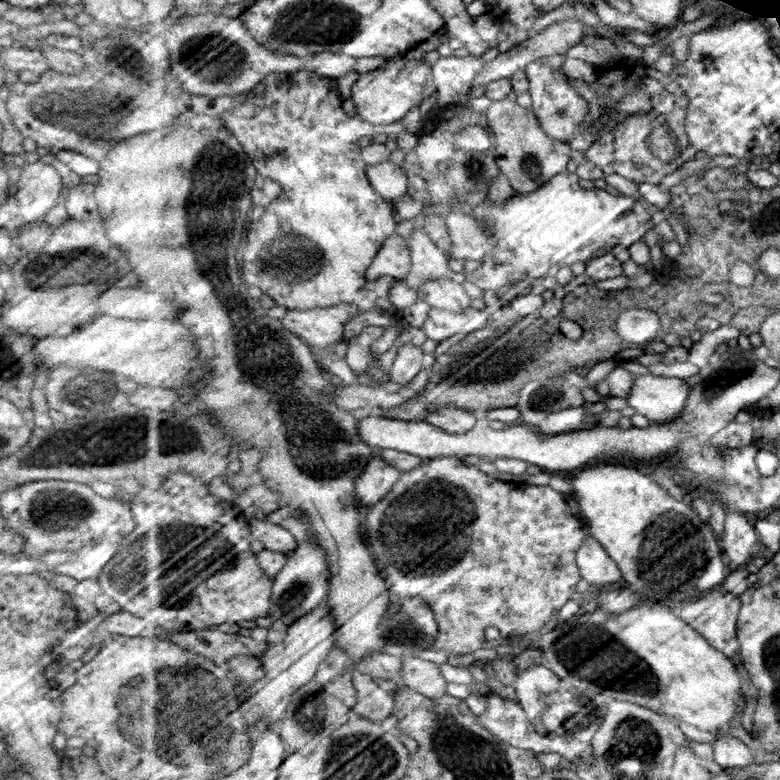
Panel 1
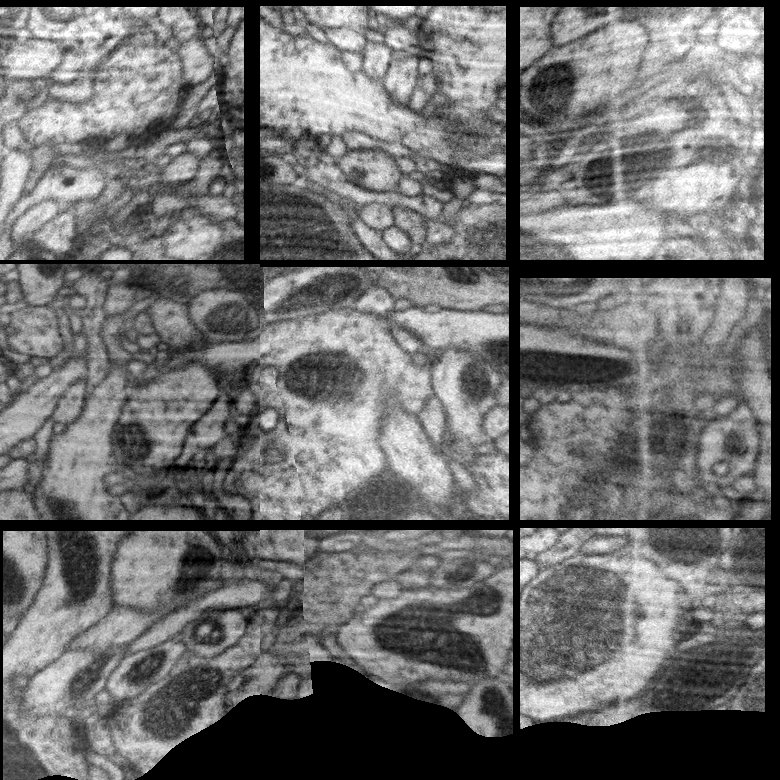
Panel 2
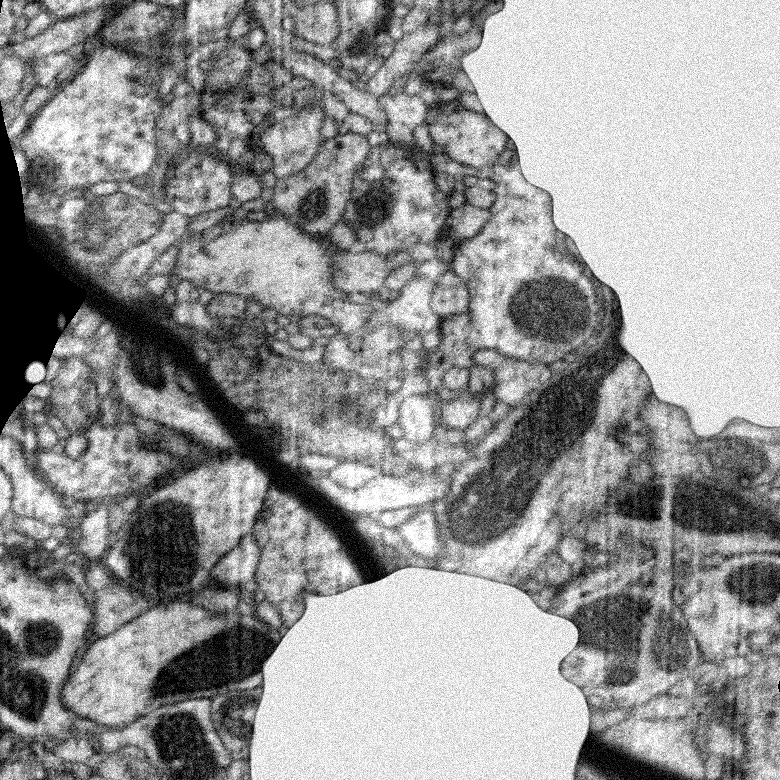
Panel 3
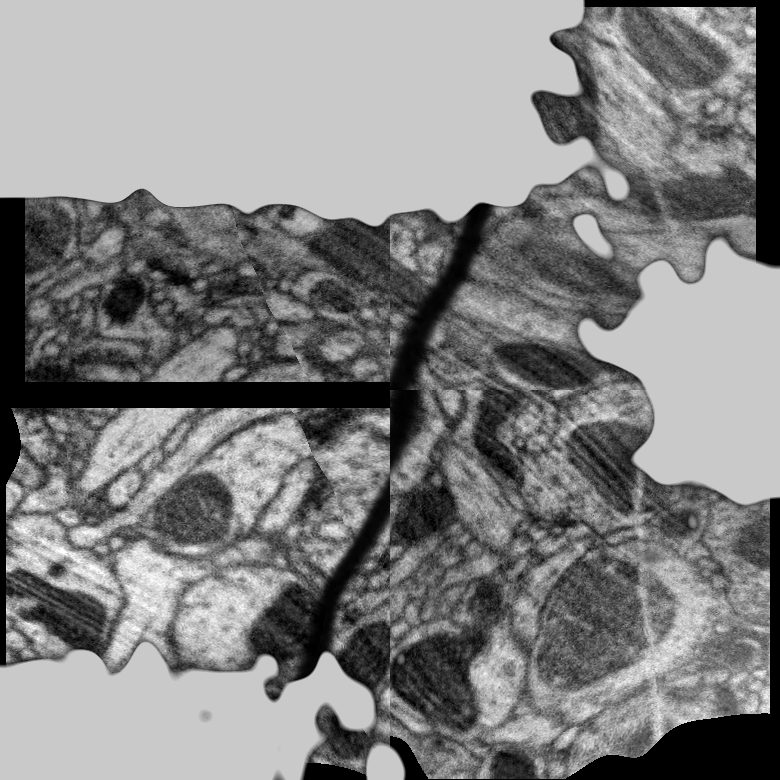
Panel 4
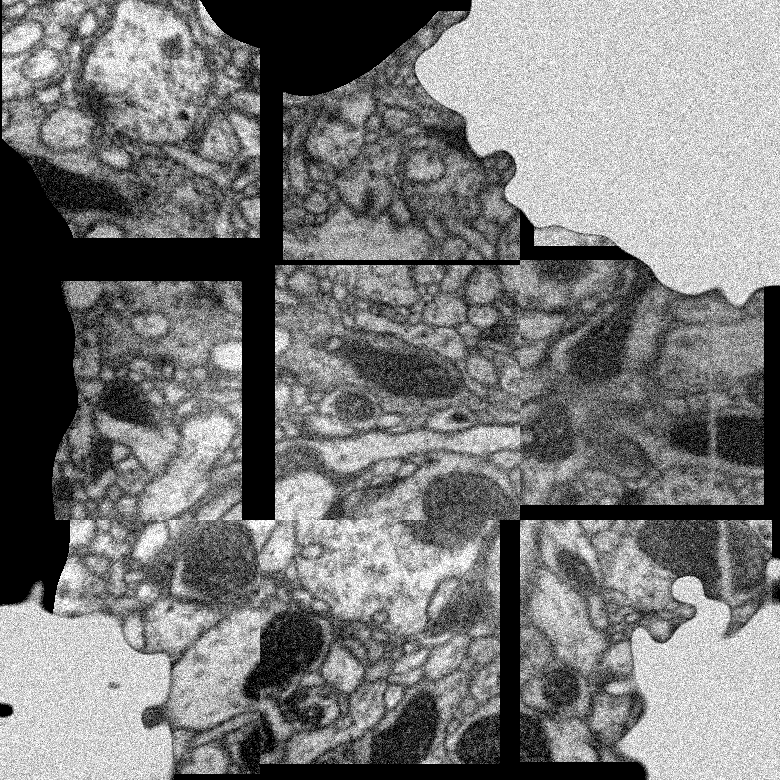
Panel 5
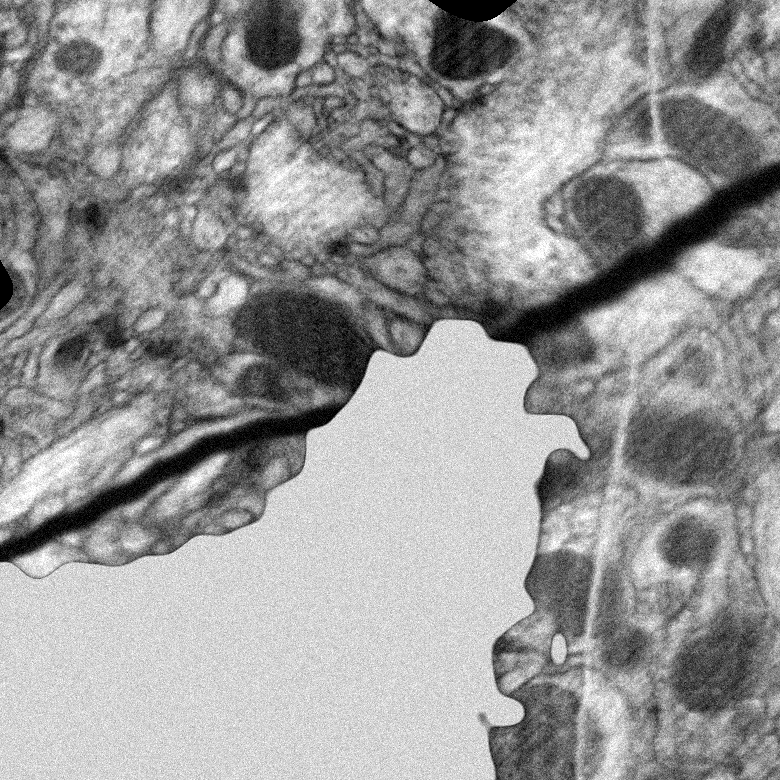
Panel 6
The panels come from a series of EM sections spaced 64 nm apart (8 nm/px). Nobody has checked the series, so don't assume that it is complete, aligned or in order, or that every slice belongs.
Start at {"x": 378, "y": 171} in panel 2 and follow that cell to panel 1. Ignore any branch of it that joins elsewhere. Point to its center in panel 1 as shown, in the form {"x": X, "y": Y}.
{"x": 392, "y": 260}

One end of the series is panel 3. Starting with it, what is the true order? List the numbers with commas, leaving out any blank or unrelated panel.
3, 1, 5, 4, 6, 2

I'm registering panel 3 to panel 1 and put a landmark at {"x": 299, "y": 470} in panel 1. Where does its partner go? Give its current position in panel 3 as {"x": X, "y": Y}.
{"x": 510, "y": 531}

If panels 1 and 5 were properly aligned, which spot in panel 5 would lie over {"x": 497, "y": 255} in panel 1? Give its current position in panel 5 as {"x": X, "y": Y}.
{"x": 396, "y": 278}

